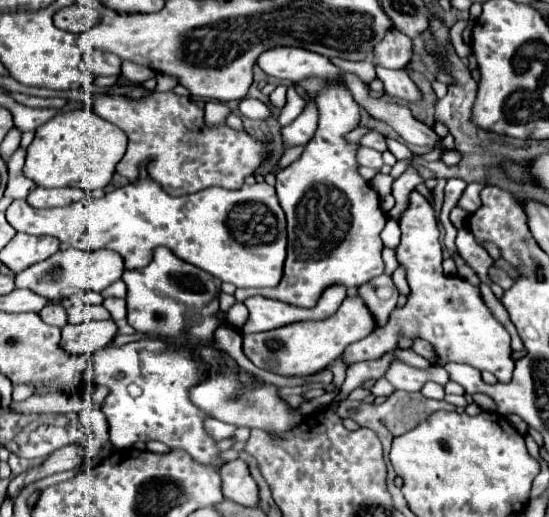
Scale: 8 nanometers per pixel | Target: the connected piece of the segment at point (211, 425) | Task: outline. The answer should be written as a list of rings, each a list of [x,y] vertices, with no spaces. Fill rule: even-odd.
[[[209,418],[209,420],[205,422],[205,430],[207,430],[215,440],[223,440],[223,438],[233,438],[237,426],[233,426],[233,424],[223,424],[223,422],[215,420],[215,418]]]

